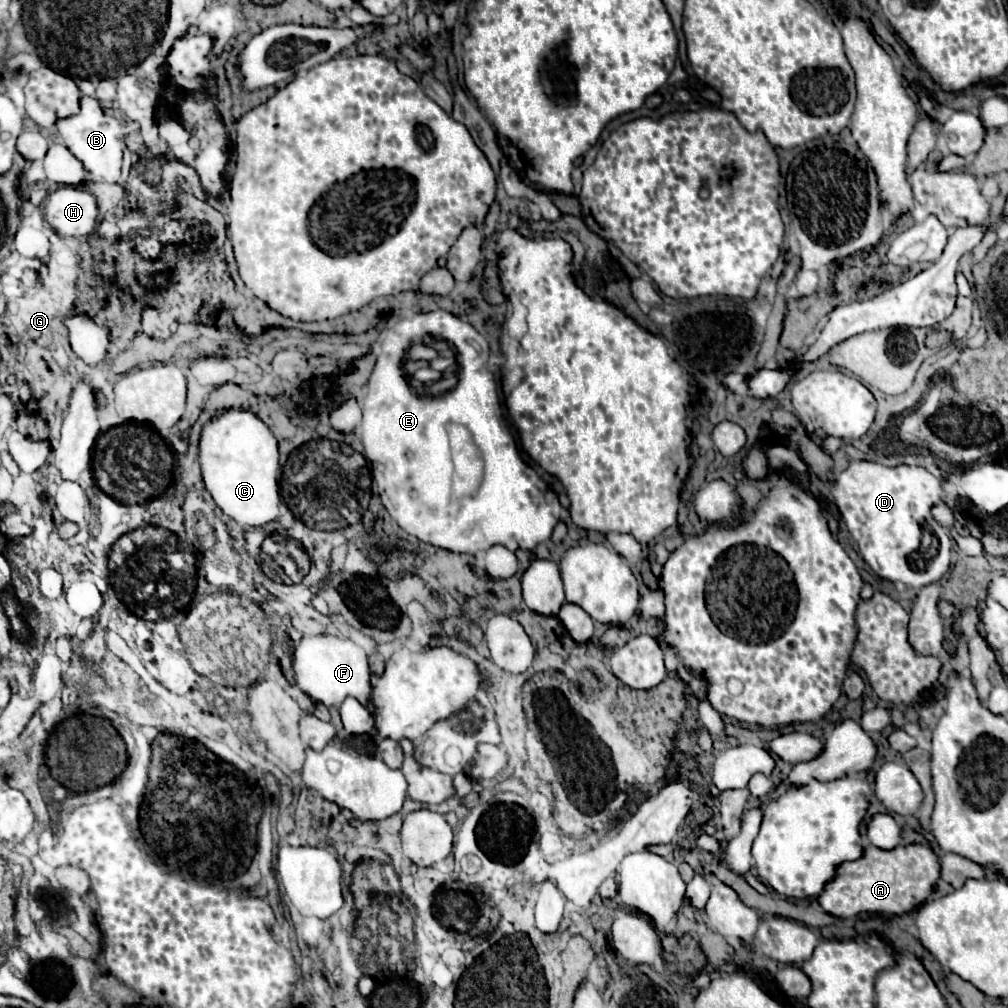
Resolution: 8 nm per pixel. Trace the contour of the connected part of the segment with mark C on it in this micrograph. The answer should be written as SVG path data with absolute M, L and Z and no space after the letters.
M232 408L226 410L224 414L212 416L202 428L198 450L200 450L200 468L206 490L210 492L210 496L226 516L240 522L242 526L262 526L276 520L280 506L278 476L282 472L278 462L278 440L256 414L244 408Z

